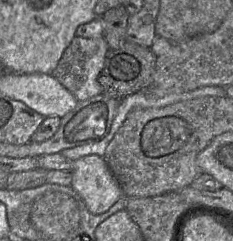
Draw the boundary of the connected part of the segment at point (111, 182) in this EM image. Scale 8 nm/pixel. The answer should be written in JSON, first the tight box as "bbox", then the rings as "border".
{"bbox":[71,155,123,215],"border":[[[88,155],[74,161],[71,187],[95,215],[108,211],[123,196],[122,189],[105,159]]]}

